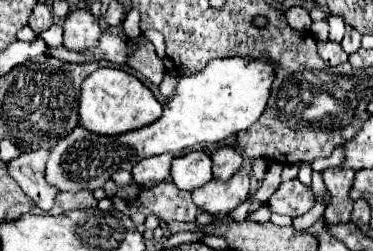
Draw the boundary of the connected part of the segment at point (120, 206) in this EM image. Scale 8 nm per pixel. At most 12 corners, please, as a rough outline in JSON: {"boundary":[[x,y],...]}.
{"boundary":[[110,179],[106,197],[118,211],[168,221],[196,221],[200,209],[172,181],[126,187]]}

